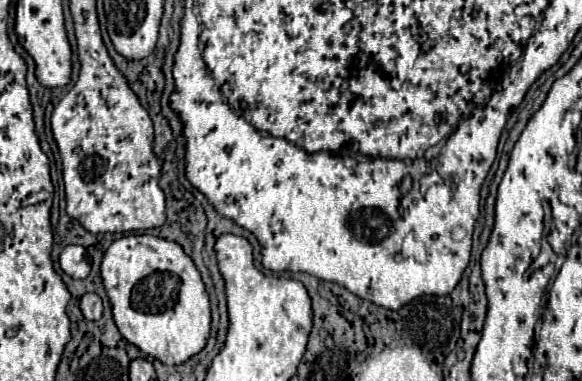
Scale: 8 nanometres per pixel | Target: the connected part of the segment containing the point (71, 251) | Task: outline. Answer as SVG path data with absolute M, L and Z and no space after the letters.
M66 246L60 254L60 268L70 278L86 278L90 274L90 264L86 260L86 250L82 246Z

